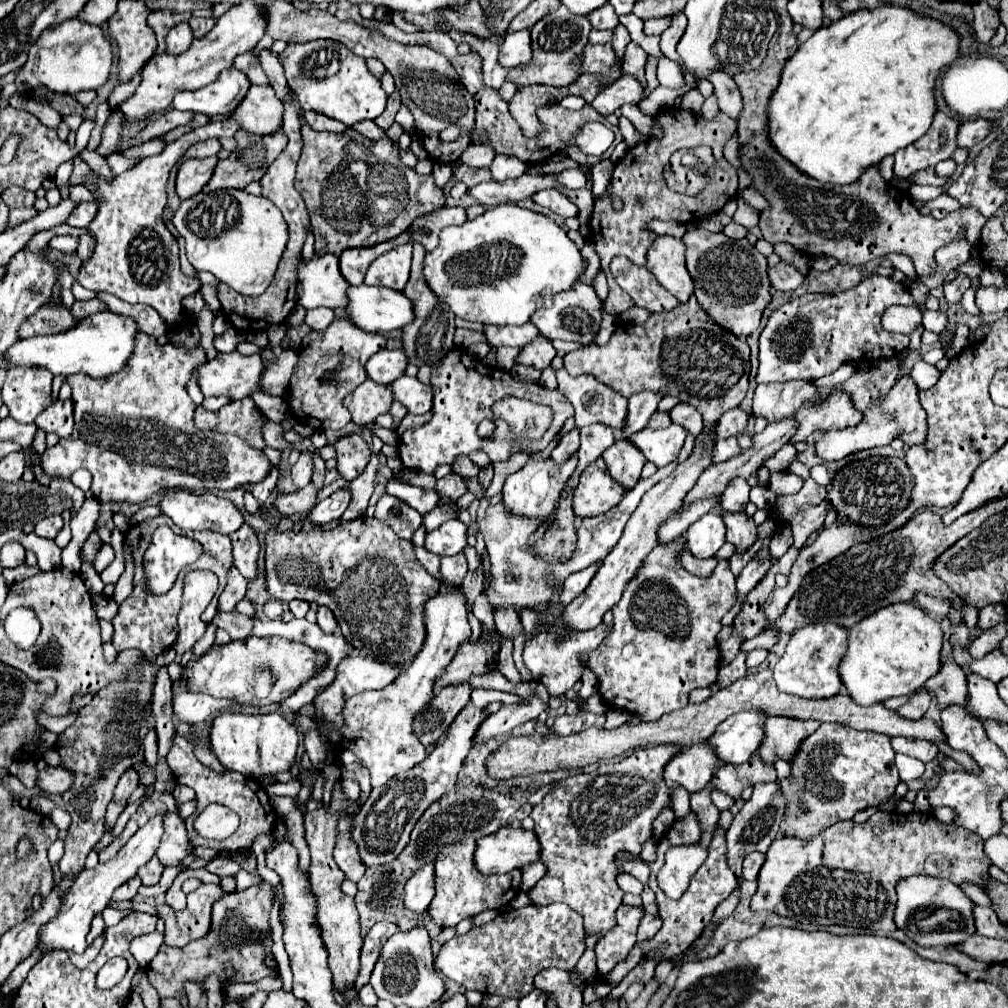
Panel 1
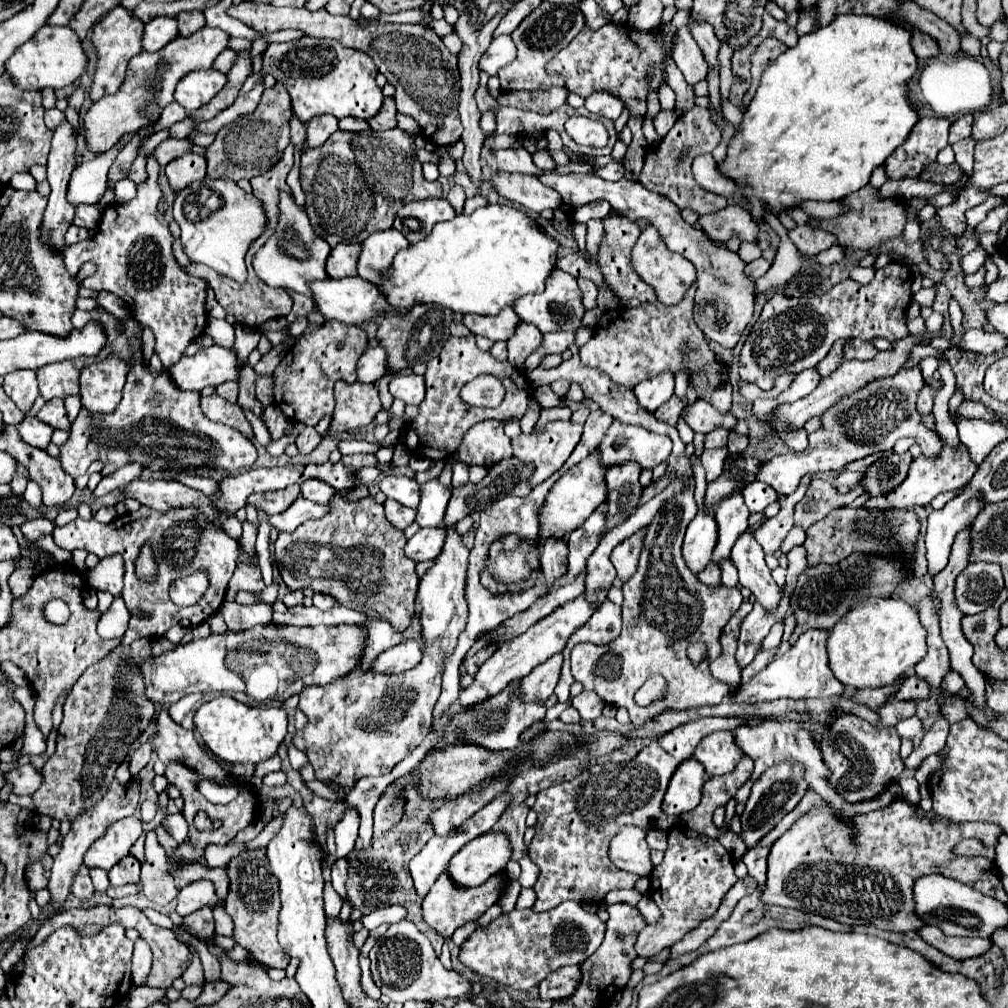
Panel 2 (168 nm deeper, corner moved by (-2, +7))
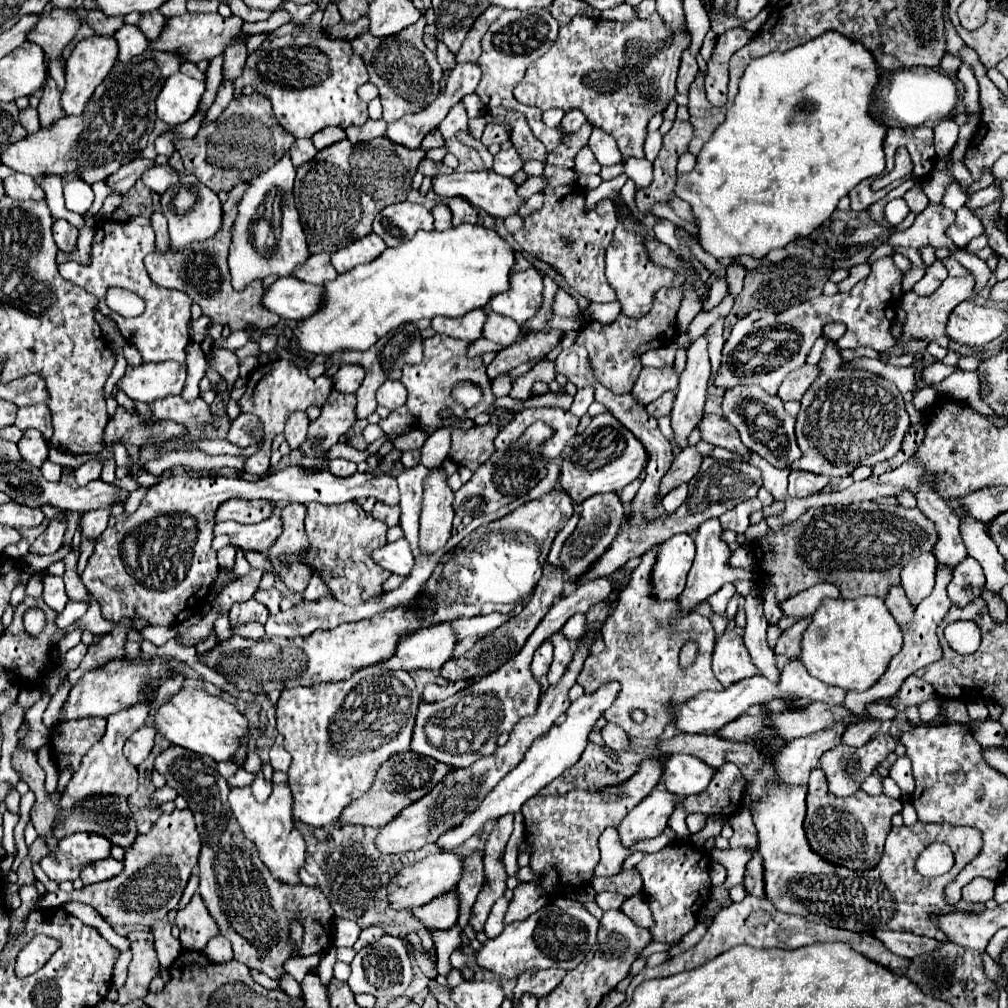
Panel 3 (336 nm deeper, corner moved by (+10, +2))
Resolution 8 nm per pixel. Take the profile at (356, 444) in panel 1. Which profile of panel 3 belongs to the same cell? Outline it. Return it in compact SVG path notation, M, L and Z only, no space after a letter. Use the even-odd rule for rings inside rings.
M329 460L327 468L333 476L353 476L357 472L357 464L349 460Z

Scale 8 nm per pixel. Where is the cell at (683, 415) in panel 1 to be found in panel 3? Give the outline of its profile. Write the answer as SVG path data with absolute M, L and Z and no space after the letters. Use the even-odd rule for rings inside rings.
M705 414L699 424L699 430L701 430L701 440L713 446L727 448L729 452L735 454L737 460L749 462L749 450L739 440L737 430L733 430L733 426L725 418L715 416L715 414Z

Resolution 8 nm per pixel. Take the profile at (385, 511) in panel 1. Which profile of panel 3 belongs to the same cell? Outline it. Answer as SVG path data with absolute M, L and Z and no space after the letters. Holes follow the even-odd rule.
M375 502L373 506L373 512L371 512L373 518L385 522L387 526L397 526L397 518L399 518L399 506L389 506L385 502Z

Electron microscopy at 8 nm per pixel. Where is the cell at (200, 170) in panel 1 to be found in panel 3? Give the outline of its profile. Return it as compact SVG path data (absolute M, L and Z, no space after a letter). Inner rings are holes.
M155 164L153 168L149 168L143 176L141 176L141 182L157 192L157 194L163 194L169 186L173 186L175 182L179 182L179 174L169 166L169 164Z

